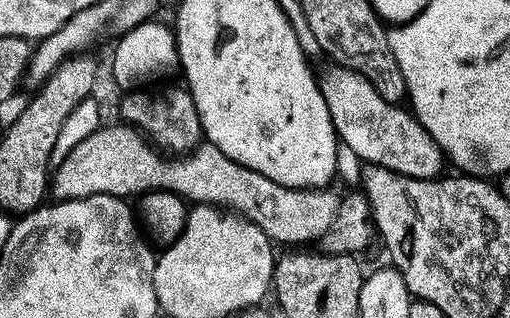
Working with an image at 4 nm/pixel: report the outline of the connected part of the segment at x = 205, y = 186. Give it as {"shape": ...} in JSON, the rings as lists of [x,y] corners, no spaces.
{"shape":[[[117,121],[114,127],[102,125],[91,137],[87,137],[67,153],[62,163],[56,164],[51,175],[51,195],[54,200],[82,199],[88,195],[115,195],[118,197],[140,197],[147,191],[174,191],[176,195],[193,205],[208,205],[228,209],[234,215],[242,215],[247,221],[259,225],[263,233],[273,240],[274,244],[311,245],[319,241],[331,221],[335,221],[335,213],[339,195],[333,189],[323,187],[284,187],[271,177],[263,177],[263,173],[255,173],[255,169],[247,169],[231,157],[224,155],[218,147],[205,141],[193,148],[192,151],[180,157],[166,157],[154,147],[136,127],[130,127],[124,122]]]}

